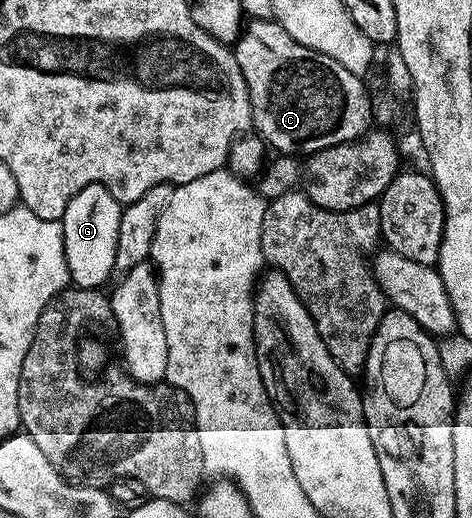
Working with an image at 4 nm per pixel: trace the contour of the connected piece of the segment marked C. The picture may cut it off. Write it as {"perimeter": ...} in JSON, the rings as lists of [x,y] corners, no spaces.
{"perimeter":[[[271,18],[248,21],[233,43],[233,53],[237,68],[241,68],[241,76],[245,76],[245,88],[249,88],[254,133],[280,155],[310,156],[342,142],[355,142],[372,129],[373,98],[363,87],[364,79],[337,64],[337,60],[313,48],[305,48],[305,44],[297,44],[279,22]]]}

